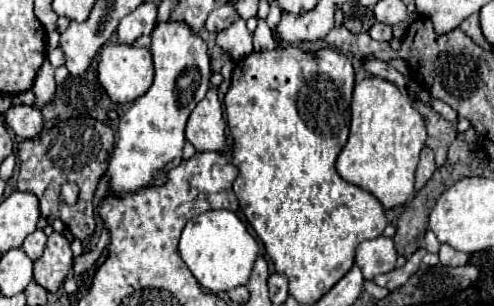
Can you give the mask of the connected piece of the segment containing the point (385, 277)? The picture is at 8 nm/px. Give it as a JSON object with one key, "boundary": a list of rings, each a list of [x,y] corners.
{"boundary":[[[416,250],[414,254],[412,254],[412,258],[402,266],[402,268],[396,268],[396,270],[392,270],[390,274],[380,274],[378,278],[374,278],[372,282],[376,284],[376,286],[386,286],[388,290],[396,290],[398,286],[402,286],[402,284],[406,284],[406,280],[418,270],[418,264],[420,264],[420,260],[422,260],[422,256],[426,254],[426,250]]]}

